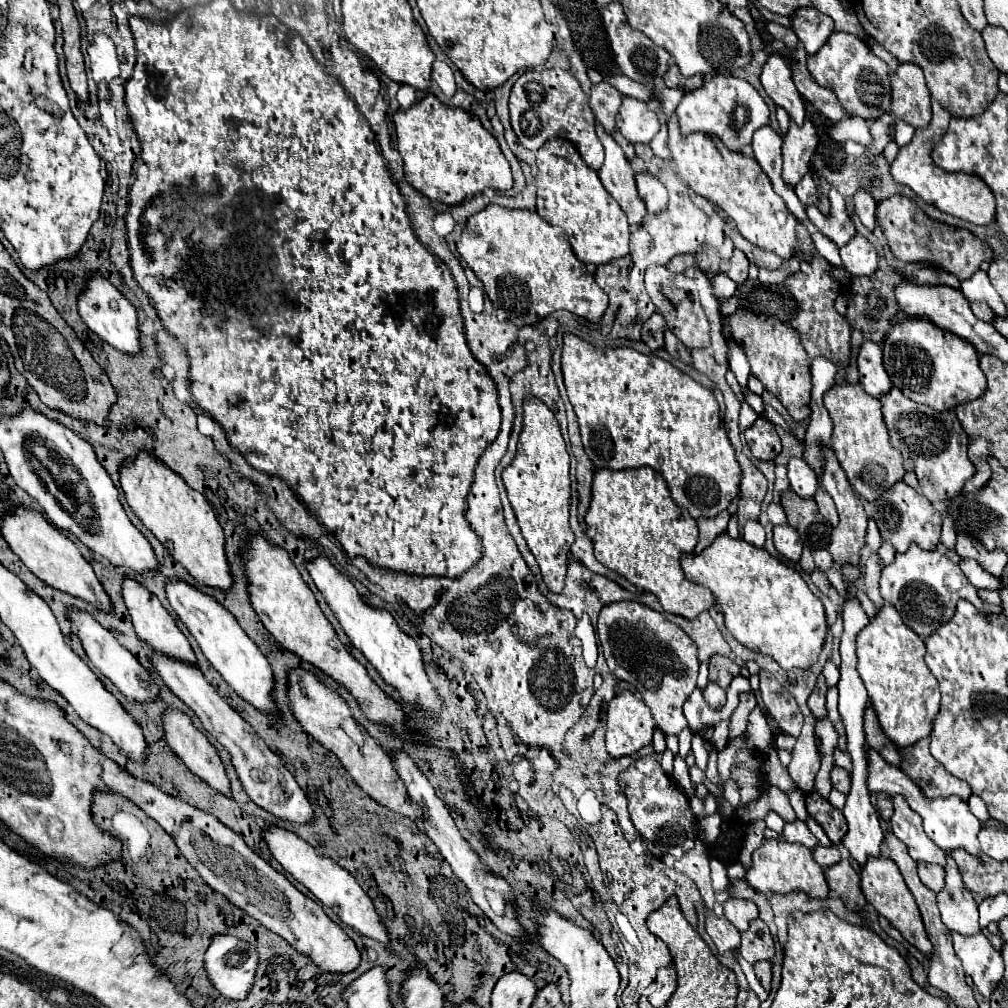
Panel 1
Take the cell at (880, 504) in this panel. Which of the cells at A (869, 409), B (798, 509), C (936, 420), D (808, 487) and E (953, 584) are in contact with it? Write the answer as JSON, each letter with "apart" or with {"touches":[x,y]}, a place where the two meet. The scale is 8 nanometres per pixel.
{"A":{"touches":[887,490]},"B":"apart","C":{"touches":[929,500]},"D":"apart","E":{"touches":[917,547]}}

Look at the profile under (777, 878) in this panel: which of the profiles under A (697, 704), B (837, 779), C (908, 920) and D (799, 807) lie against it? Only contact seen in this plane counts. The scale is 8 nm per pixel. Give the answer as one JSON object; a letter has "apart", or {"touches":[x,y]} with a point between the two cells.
{"A":"apart","B":"apart","C":"apart","D":"apart"}

